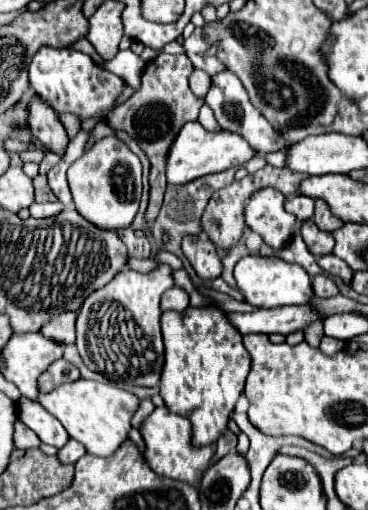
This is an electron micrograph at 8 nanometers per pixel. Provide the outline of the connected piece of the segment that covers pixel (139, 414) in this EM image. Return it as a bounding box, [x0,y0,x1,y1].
[132,400,154,428]

